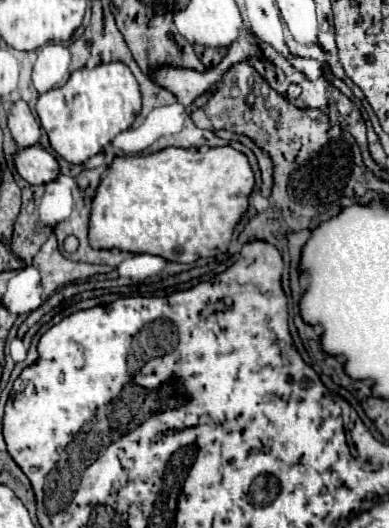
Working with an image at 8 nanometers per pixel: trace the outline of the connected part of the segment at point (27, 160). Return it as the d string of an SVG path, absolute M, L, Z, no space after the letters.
M40 144L30 148L18 148L16 170L30 184L48 184L56 180L56 176L60 176L58 160Z

